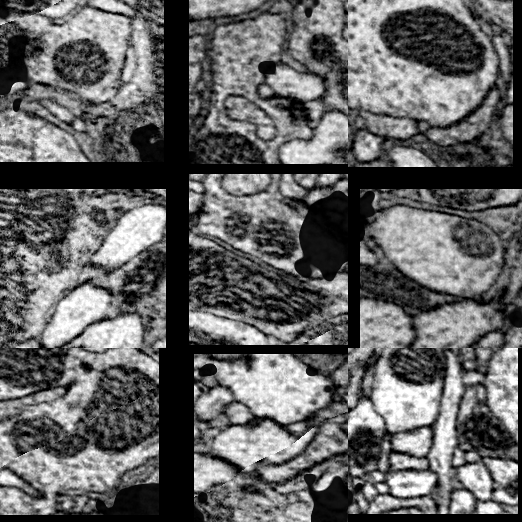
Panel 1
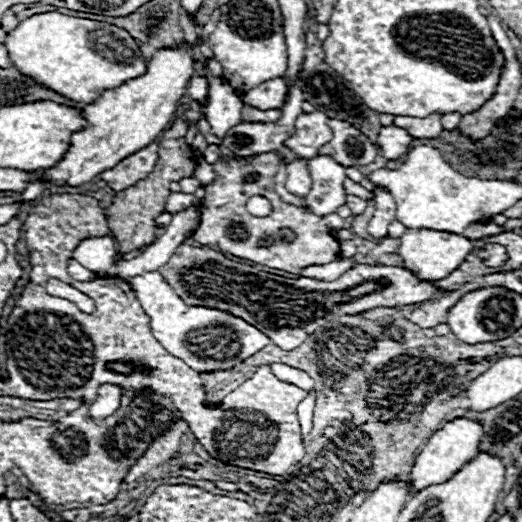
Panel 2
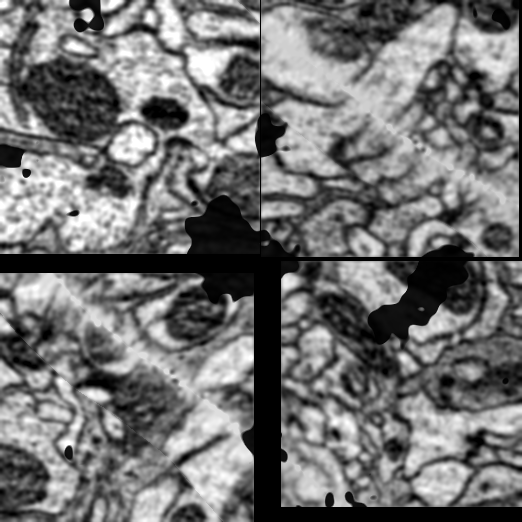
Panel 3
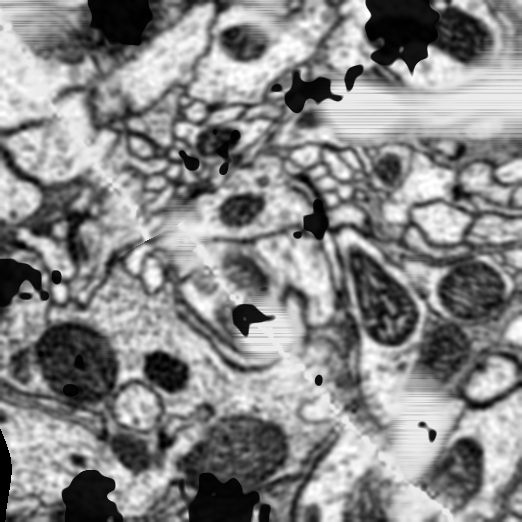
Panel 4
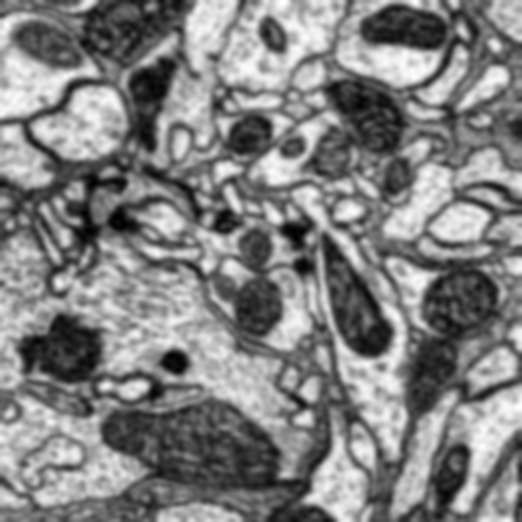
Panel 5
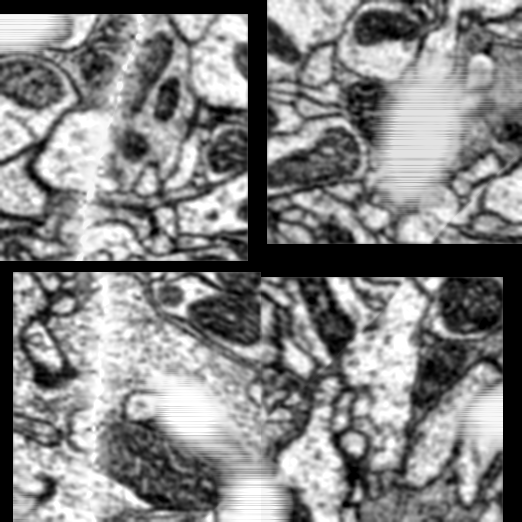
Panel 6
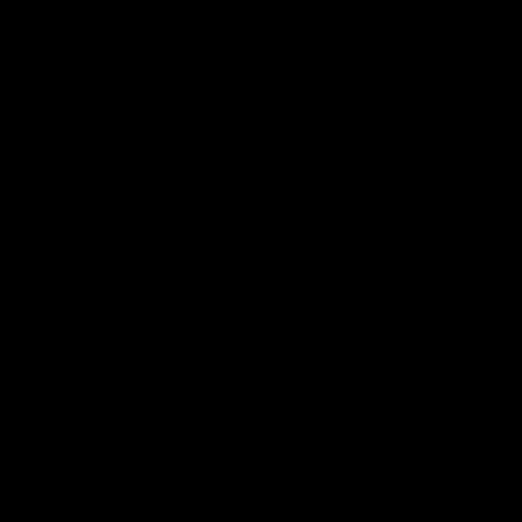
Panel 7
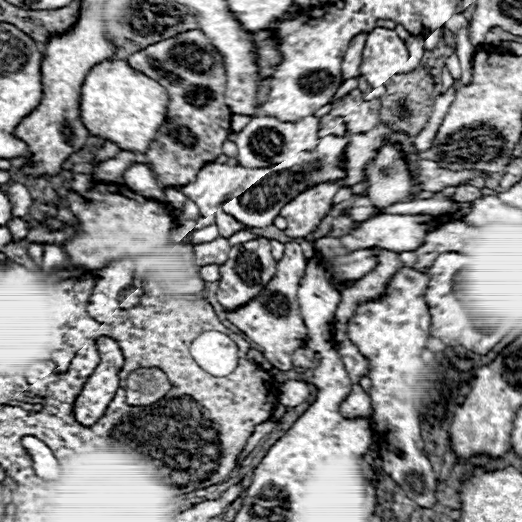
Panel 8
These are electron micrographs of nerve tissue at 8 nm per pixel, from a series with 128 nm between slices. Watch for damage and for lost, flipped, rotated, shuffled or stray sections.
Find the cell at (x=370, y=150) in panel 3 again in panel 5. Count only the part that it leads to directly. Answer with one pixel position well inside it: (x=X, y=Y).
(x=205, y=29)

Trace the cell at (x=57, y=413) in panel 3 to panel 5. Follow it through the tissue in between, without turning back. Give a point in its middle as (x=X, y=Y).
(x=311, y=390)

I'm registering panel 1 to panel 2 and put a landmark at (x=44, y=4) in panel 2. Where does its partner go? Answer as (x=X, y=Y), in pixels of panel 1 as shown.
(x=394, y=198)

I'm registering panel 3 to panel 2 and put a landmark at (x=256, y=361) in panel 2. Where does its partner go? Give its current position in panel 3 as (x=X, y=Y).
(x=12, y=400)

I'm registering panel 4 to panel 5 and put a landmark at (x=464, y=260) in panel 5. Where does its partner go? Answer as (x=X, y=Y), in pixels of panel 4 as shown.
(x=462, y=253)

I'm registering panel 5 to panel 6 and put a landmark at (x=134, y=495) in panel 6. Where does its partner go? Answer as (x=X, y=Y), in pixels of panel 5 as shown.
(x=139, y=476)

